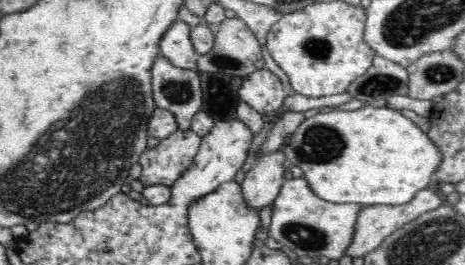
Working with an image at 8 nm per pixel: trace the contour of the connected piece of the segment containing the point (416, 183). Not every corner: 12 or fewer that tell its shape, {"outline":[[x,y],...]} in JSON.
{"outline":[[387,107],[319,113],[281,146],[313,195],[405,205],[442,161]]}

